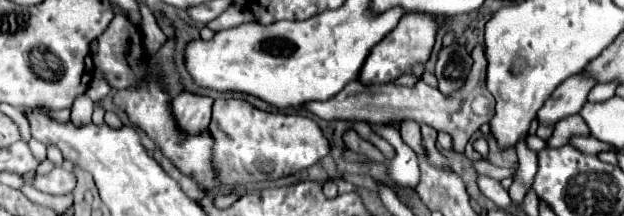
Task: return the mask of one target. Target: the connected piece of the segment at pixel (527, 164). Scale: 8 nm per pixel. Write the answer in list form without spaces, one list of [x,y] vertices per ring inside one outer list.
[[[521,140],[515,148],[519,156],[519,166],[517,166],[517,178],[509,188],[509,194],[513,200],[527,196],[537,174],[537,154],[525,146],[525,140]]]

